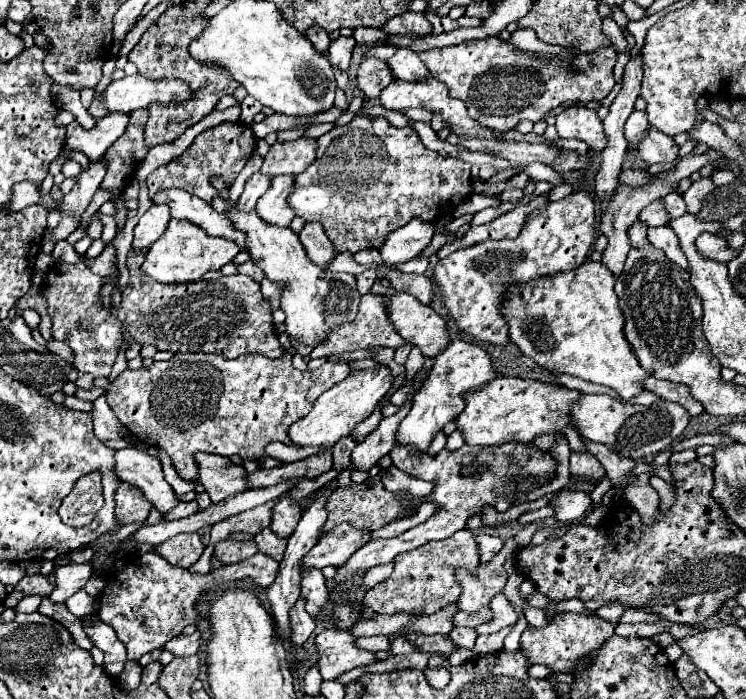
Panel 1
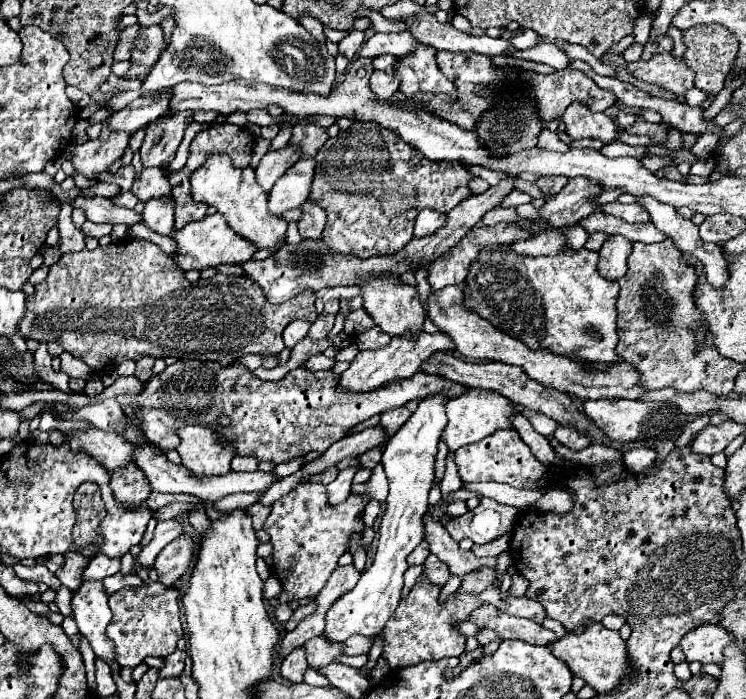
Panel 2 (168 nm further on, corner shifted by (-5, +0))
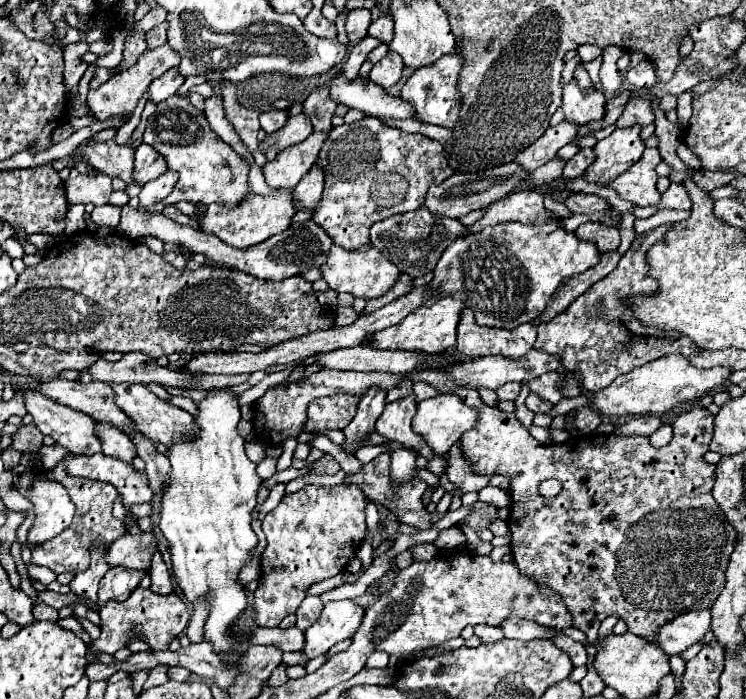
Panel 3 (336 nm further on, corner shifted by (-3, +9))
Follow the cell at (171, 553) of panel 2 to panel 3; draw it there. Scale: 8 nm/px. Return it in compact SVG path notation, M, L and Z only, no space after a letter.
M160 550L152 556L152 566L150 566L150 578L152 578L152 590L158 594L170 594L174 590L172 586L172 574L160 554Z

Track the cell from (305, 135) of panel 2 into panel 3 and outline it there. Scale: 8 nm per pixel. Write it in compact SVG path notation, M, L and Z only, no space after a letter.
M312 90L312 94L302 104L302 114L310 118L314 132L330 132L332 130L332 114L334 114L336 102L328 98L326 90Z

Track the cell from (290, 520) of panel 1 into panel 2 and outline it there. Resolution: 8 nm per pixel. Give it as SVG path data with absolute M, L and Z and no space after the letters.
M302 483L290 491L290 495L284 495L272 505L272 513L264 523L264 531L270 535L272 543L272 573L282 583L282 591L276 597L278 607L274 607L274 615L280 623L290 619L290 601L316 597L326 585L328 577L338 567L338 559L346 553L352 535L364 531L362 513L368 501L370 499L360 495L350 495L346 501L330 505L324 485Z

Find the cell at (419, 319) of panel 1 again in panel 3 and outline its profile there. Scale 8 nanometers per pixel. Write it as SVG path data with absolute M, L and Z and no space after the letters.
M334 244L326 264L322 266L322 276L336 292L350 292L354 298L374 300L384 296L398 282L400 272L374 246L362 246L360 250L344 250L342 246Z

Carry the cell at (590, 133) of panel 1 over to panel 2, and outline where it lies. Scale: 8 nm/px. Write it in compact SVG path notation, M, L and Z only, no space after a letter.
M570 103L568 109L562 115L562 121L566 125L566 133L572 139L600 139L600 141L614 141L618 135L618 129L606 113L594 113L582 103Z

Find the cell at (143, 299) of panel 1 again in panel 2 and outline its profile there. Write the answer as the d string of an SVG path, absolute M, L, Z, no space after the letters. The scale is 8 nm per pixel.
M144 239L120 241L108 247L96 247L94 251L82 249L78 253L66 253L34 289L34 295L26 299L26 313L18 323L18 333L24 339L44 343L58 341L64 351L84 361L98 375L110 373L110 369L116 369L124 359L138 361L146 355L154 359L178 357L216 361L226 367L248 353L280 353L284 349L282 331L290 321L306 319L314 323L318 317L314 309L314 291L302 291L286 303L272 305L266 301L258 283L246 275L216 273L206 279L206 285L190 283L174 259L166 257L158 245Z

